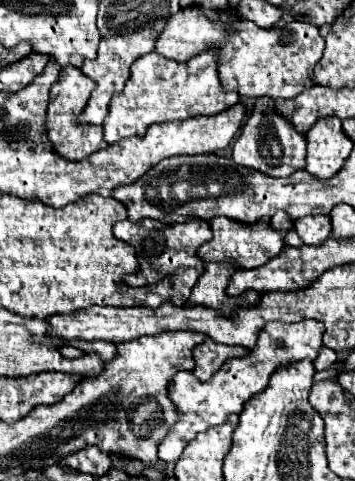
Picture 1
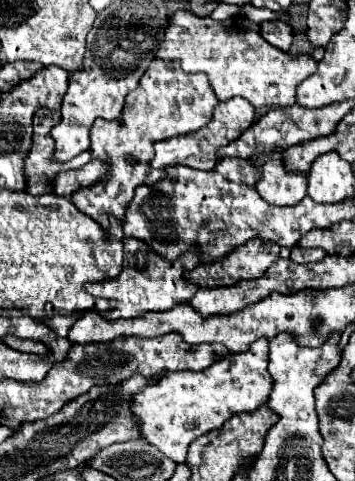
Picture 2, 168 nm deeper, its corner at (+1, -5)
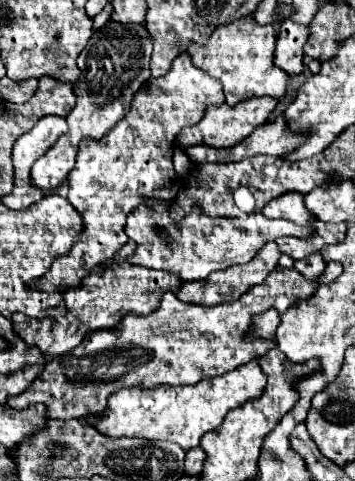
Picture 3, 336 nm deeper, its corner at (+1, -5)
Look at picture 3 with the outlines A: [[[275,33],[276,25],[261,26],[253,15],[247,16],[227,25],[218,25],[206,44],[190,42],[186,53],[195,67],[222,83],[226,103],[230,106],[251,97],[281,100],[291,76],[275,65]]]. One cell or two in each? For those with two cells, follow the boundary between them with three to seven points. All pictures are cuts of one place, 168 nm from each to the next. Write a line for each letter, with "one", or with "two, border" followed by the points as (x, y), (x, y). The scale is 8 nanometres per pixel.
A: one

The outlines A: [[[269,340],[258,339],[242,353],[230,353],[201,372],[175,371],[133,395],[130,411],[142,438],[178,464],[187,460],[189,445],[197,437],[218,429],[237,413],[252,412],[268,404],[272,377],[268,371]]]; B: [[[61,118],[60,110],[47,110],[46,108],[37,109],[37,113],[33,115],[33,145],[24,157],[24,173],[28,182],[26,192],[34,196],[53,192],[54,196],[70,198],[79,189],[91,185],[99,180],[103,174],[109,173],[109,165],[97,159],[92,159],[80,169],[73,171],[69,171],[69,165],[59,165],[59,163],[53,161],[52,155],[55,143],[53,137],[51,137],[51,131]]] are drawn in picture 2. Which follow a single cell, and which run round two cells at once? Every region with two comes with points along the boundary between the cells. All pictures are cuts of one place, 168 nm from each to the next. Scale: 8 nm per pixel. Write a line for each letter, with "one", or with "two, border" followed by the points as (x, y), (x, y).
A: one
B: two, border (68, 171), (61, 172), (50, 183), (52, 191)

